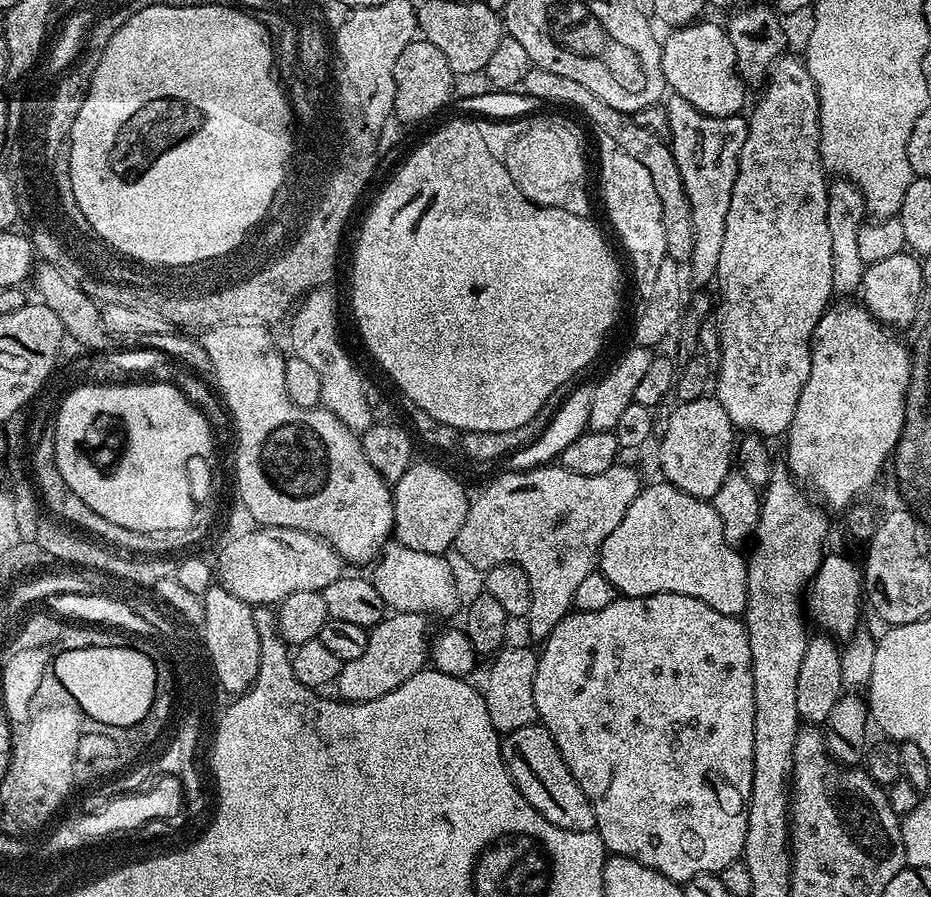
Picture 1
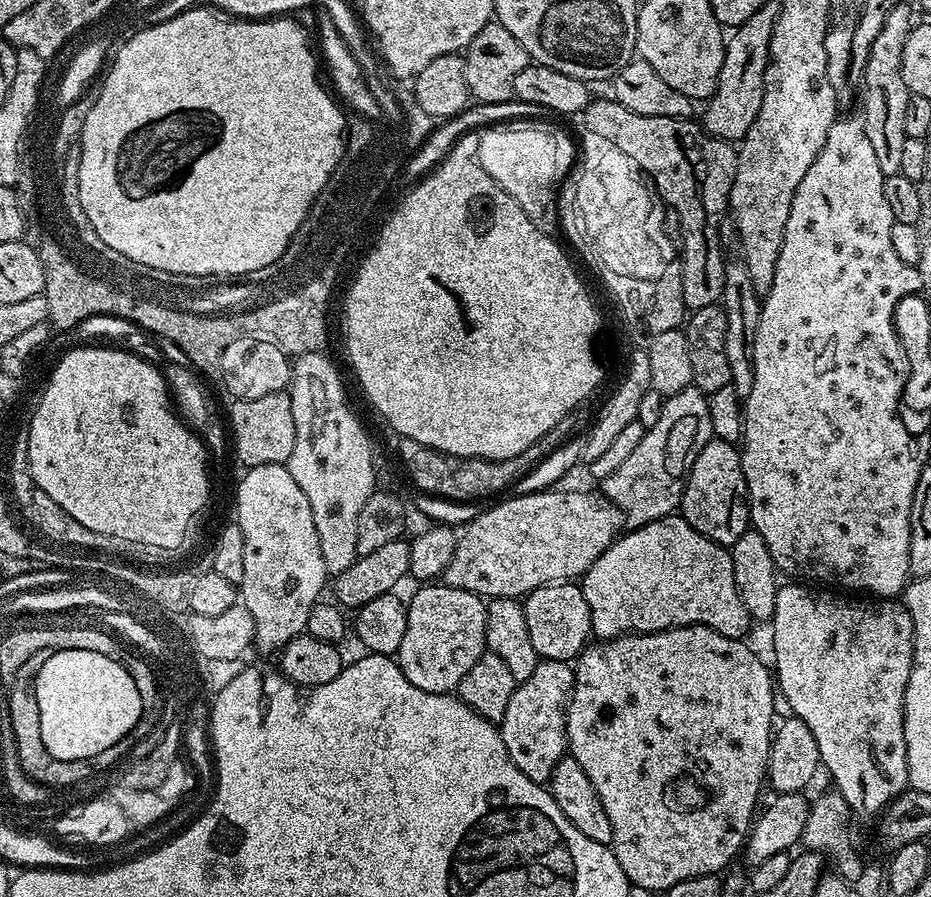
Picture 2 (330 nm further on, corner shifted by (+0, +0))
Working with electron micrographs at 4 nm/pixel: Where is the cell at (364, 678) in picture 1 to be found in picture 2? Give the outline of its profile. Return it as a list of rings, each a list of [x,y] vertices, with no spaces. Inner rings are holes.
[[[428,582],[407,601],[406,634],[402,638],[402,646],[398,646],[395,661],[400,665],[402,674],[418,690],[427,692],[455,693],[456,688],[466,678],[470,666],[478,662],[478,658],[486,650],[486,604],[481,597],[475,596],[470,590],[458,590],[443,582]]]

